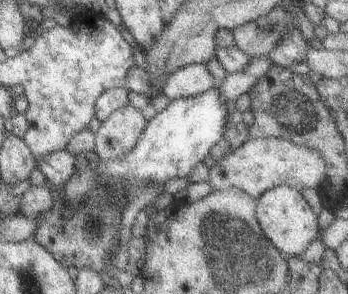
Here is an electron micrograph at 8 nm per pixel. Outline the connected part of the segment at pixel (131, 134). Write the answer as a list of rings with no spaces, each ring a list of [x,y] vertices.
[[[129,104],[112,111],[94,133],[93,152],[99,160],[124,156],[137,143],[145,124],[141,111]]]

